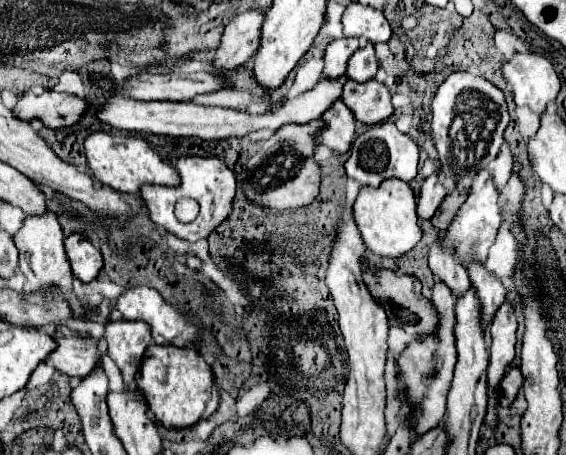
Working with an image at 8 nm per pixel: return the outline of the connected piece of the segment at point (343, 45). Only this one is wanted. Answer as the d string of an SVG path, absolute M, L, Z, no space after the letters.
M338 38L326 46L326 68L324 76L326 78L338 78L346 72L348 58L358 50L358 38Z

